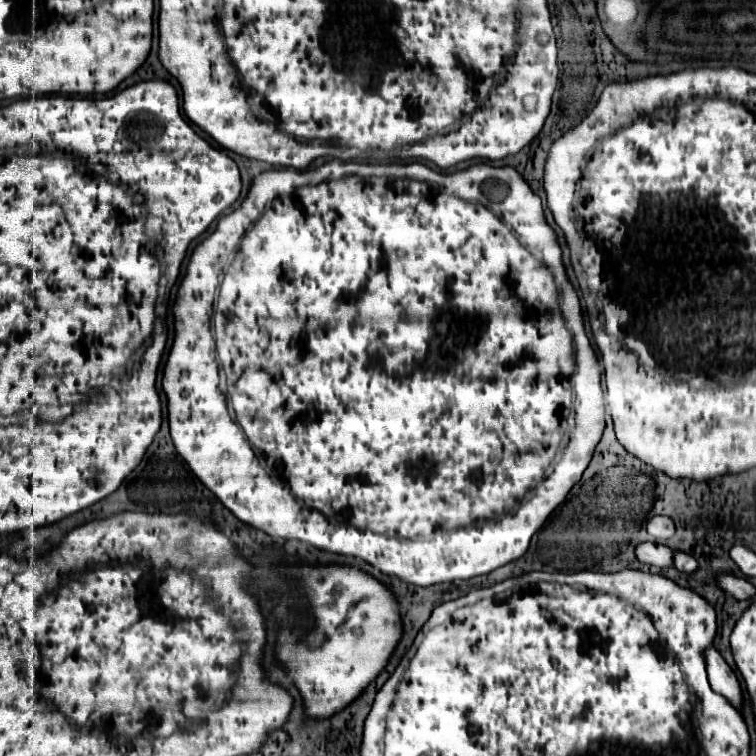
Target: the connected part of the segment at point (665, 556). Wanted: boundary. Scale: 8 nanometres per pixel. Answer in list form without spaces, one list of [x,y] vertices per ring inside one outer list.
[[[658,543],[638,545],[636,557],[646,565],[656,565],[656,567],[672,567],[674,565],[674,551],[666,545],[658,545]]]

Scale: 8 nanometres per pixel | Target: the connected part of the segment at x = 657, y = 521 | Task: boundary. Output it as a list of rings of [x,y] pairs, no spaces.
[[[652,517],[646,525],[648,533],[656,539],[670,539],[674,535],[674,521],[670,521],[670,517]]]

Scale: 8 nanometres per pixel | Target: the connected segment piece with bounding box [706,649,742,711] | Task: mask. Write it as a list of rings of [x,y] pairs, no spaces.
[[[716,649],[706,651],[706,665],[708,665],[708,679],[716,693],[726,697],[738,711],[742,709],[742,691],[740,683],[734,675],[734,671],[728,667],[728,663],[722,659],[722,655]]]

